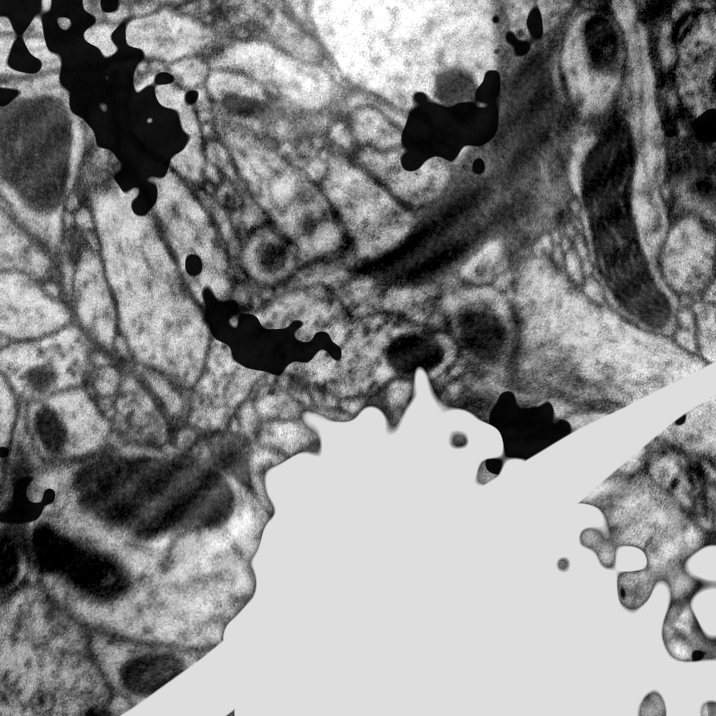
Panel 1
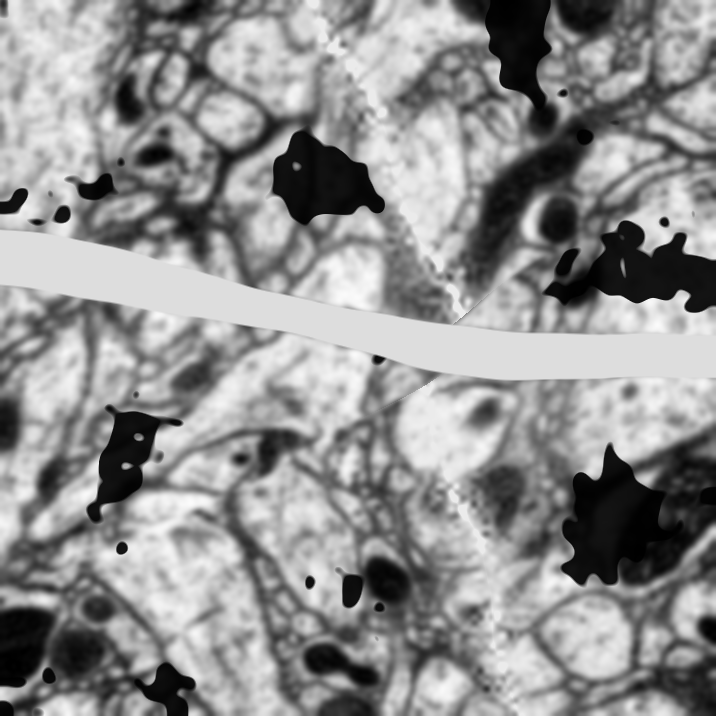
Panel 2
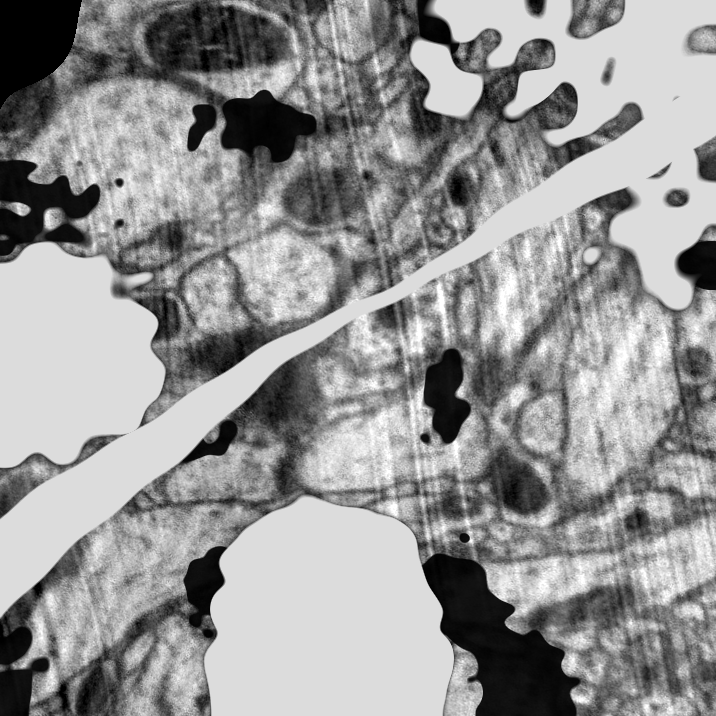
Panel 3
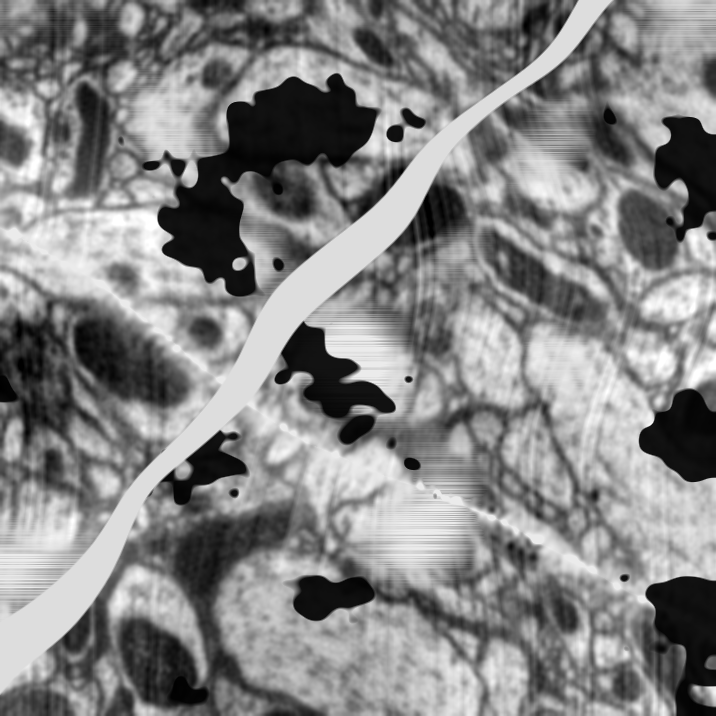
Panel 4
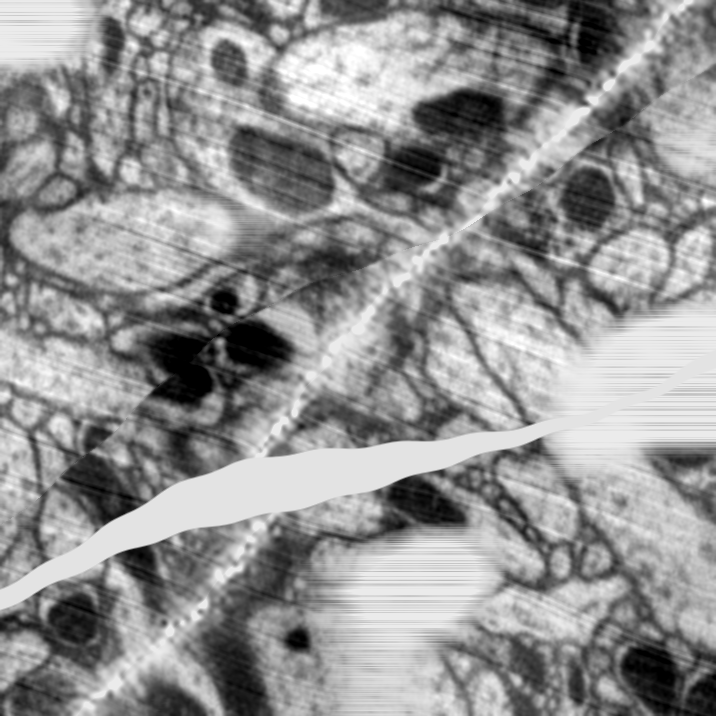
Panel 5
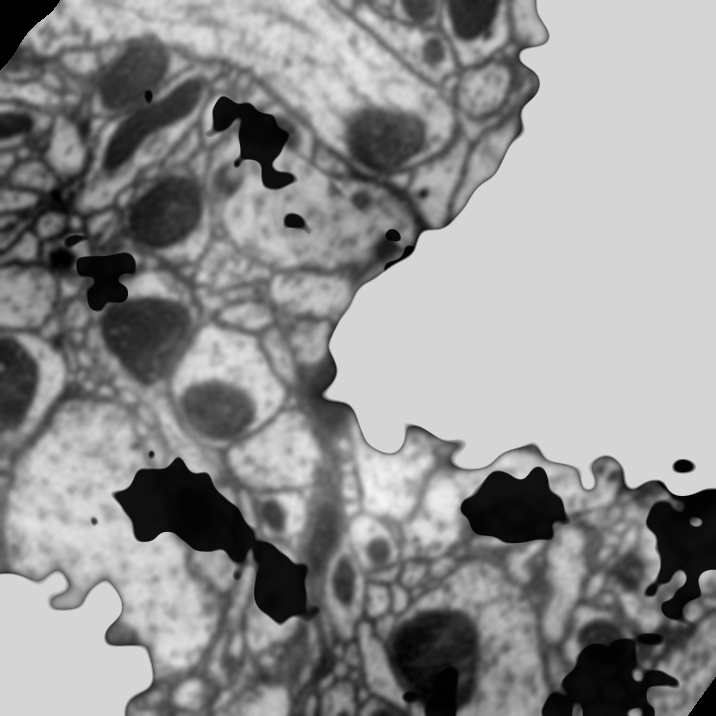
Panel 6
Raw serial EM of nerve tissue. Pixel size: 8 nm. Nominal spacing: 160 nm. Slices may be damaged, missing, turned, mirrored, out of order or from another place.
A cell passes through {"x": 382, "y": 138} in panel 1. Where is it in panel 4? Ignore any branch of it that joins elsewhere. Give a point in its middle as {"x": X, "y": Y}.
{"x": 367, "y": 569}

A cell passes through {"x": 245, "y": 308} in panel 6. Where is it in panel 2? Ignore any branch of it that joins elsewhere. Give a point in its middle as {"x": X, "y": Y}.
{"x": 397, "y": 480}

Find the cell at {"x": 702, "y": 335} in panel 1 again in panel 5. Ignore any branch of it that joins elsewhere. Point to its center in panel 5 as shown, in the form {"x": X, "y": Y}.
{"x": 53, "y": 470}

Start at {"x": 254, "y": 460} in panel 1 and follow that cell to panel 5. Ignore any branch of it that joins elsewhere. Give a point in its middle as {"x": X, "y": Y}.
{"x": 358, "y": 154}

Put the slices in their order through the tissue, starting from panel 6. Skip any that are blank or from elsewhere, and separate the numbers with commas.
6, 2, 3, 4, 5, 1

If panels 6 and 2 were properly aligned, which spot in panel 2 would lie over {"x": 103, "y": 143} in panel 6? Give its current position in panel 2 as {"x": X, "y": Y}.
{"x": 402, "y": 691}

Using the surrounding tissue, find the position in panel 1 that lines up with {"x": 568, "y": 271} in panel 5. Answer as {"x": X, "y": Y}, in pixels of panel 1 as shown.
{"x": 99, "y": 329}

